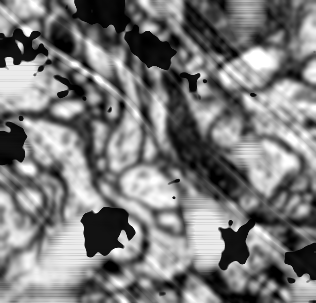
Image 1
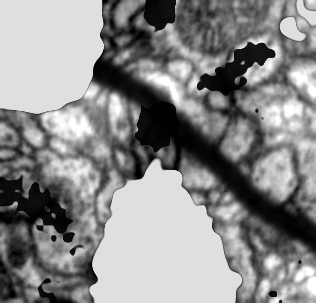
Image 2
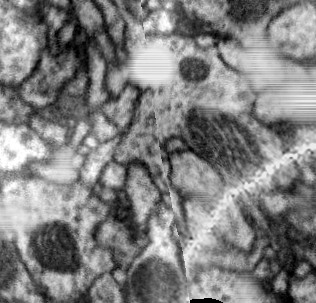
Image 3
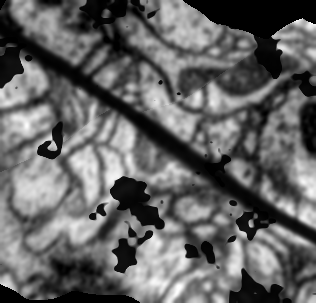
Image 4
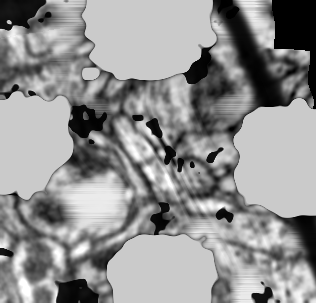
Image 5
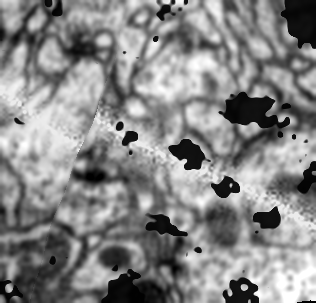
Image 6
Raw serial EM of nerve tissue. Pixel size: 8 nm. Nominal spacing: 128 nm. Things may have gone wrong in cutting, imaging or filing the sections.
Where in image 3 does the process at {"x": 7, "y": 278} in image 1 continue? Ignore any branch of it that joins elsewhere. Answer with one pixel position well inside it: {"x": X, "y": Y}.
{"x": 55, "y": 227}

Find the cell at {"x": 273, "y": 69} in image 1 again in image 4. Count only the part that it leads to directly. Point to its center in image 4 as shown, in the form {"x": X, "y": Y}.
{"x": 39, "y": 181}

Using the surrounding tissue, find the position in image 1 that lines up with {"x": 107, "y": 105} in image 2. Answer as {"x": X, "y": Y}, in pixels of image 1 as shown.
{"x": 80, "y": 129}

